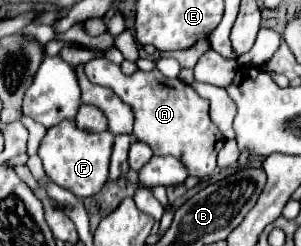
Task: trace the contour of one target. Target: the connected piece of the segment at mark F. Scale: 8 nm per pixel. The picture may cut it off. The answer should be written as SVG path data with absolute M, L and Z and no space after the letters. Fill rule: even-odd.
M64 120L64 124L58 124L56 128L48 130L48 134L40 144L38 156L42 158L46 176L82 200L98 194L106 184L112 144L114 144L114 136L108 136L108 132L102 134L84 132L76 128L74 120Z

